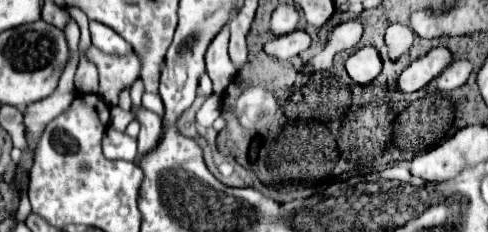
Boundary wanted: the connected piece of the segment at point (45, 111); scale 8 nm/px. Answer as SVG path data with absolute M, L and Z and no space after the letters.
M70 22L66 28L66 40L68 40L68 48L70 48L70 56L66 62L66 68L60 76L60 84L54 90L54 94L50 94L44 100L38 100L30 106L26 106L24 110L24 124L28 130L28 146L30 152L34 152L34 142L40 136L42 128L46 126L46 122L50 122L54 116L58 116L60 112L66 110L66 106L70 104L70 100L76 96L76 88L74 88L74 74L78 68L78 60L80 60L80 52L78 52L78 40L80 40L80 30L76 22Z

